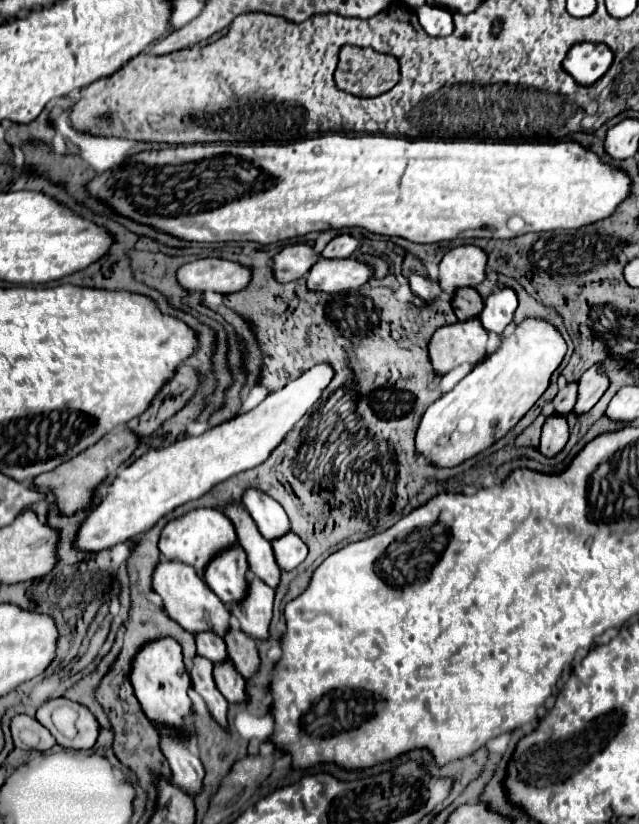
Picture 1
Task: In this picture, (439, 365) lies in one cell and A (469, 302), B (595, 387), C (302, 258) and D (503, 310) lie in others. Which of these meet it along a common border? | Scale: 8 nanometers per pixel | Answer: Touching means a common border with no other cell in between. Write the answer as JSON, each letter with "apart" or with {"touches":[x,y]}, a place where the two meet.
{"A":{"touches":[467,319]},"B":"apart","C":"apart","D":{"touches":[482,325]}}

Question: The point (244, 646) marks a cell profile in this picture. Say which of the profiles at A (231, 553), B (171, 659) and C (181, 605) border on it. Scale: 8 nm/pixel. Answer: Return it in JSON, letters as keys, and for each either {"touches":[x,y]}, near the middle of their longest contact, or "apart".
{"A":"apart","B":"apart","C":{"touches":[227,629]}}

